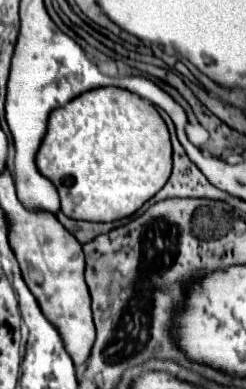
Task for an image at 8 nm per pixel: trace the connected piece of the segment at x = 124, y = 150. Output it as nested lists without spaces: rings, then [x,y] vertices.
[[[94,88],[50,114],[36,166],[56,186],[68,218],[114,222],[132,216],[166,184],[172,146],[154,104],[122,88]]]

